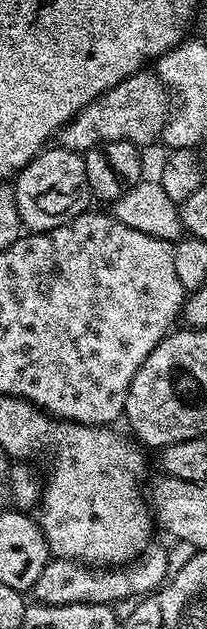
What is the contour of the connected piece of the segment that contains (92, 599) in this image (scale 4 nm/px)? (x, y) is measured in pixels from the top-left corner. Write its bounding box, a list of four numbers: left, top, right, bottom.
[31,545,170,605]

